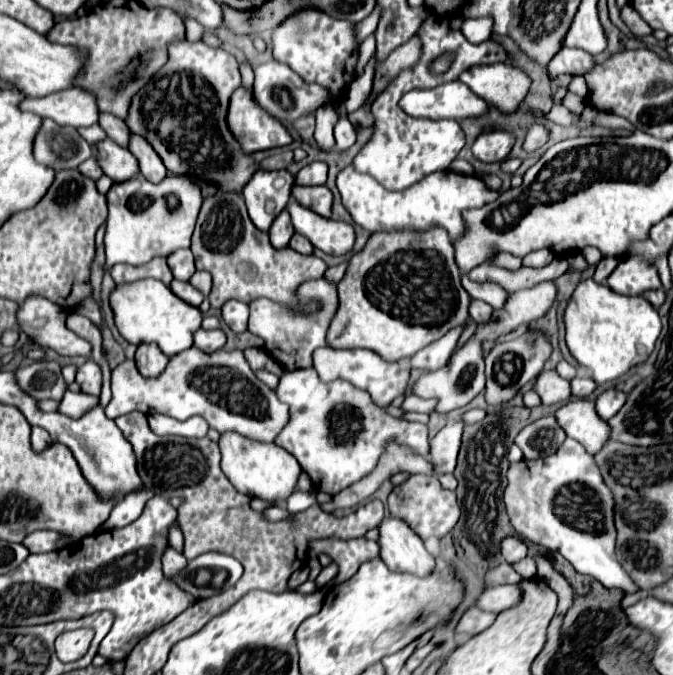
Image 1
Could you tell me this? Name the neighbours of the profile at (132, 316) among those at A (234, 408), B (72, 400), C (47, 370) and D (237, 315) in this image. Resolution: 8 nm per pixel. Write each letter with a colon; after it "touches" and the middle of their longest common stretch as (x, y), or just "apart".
A: touches (181, 351)
B: apart
C: apart
D: apart

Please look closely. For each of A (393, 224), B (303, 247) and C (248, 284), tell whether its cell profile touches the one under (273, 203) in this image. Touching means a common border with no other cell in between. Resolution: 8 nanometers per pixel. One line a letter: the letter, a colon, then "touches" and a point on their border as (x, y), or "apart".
A: apart
B: apart
C: touches (249, 216)

